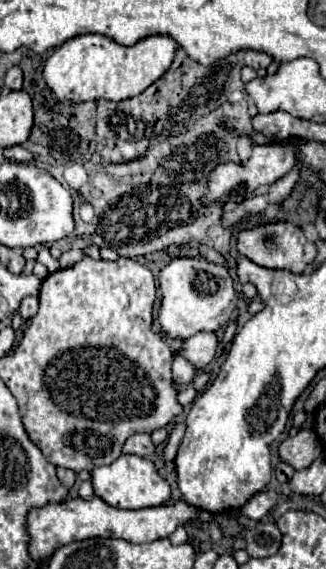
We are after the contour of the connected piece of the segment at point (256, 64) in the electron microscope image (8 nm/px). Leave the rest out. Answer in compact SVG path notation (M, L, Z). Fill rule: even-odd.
M256 51L244 53L244 65L252 69L266 69L270 63L272 63L272 57L268 57L266 53L256 53Z

